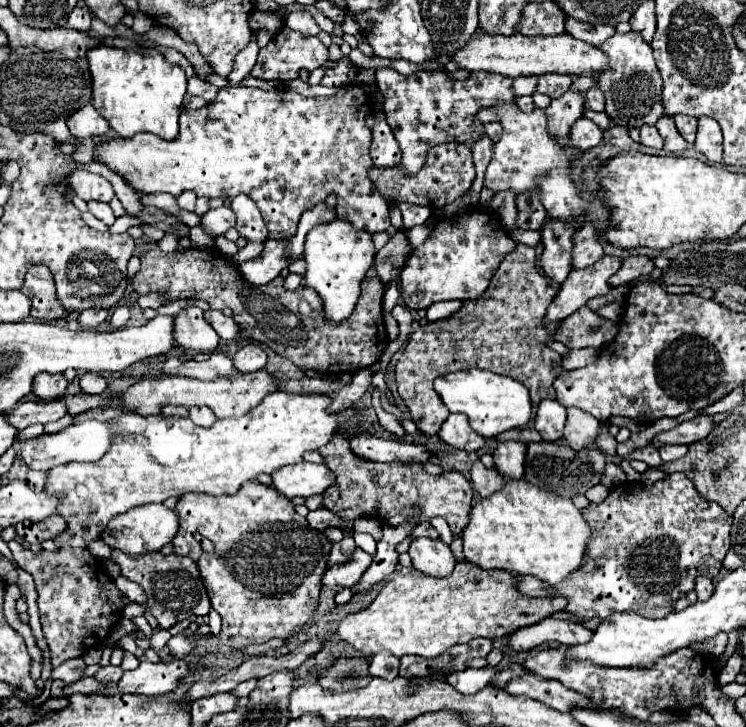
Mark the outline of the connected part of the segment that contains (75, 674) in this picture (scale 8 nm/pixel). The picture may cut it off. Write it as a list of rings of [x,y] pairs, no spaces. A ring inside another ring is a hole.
[[[83,656],[70,659],[66,663],[62,663],[60,667],[52,669],[52,679],[62,679],[64,683],[72,683],[74,679],[80,679],[84,675],[86,663]]]

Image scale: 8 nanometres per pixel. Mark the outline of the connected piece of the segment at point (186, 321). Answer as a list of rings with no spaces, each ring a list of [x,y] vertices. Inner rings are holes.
[[[190,307],[186,311],[180,311],[176,315],[176,341],[186,347],[194,349],[198,353],[212,353],[218,349],[218,335],[216,331],[204,321],[202,309]]]

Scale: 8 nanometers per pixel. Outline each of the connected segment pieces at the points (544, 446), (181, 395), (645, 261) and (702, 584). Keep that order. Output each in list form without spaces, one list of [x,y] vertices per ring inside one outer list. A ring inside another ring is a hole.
[[[530,443],[526,453],[526,469],[524,479],[544,491],[562,495],[562,497],[576,497],[584,495],[590,487],[600,483],[600,475],[606,465],[606,455],[600,449],[580,449],[574,451],[568,445],[558,443]]]
[[[260,369],[256,373],[236,375],[234,379],[216,379],[216,381],[198,381],[190,377],[144,377],[138,379],[132,387],[128,387],[122,395],[116,397],[116,407],[124,413],[136,413],[142,417],[148,415],[160,415],[164,405],[182,405],[182,407],[210,407],[218,419],[224,417],[240,417],[254,409],[268,393],[276,391],[278,385],[274,383],[272,375],[266,369]]]
[[[628,257],[624,263],[622,263],[622,269],[616,271],[612,277],[610,277],[610,285],[618,287],[618,285],[624,285],[624,283],[630,283],[634,279],[640,279],[642,275],[648,275],[654,271],[654,261],[648,259],[648,257]]]
[[[698,577],[698,579],[696,579],[696,587],[694,587],[694,591],[698,593],[698,599],[704,601],[704,599],[708,599],[708,597],[712,595],[714,585],[712,585],[712,581],[710,581],[708,577]]]

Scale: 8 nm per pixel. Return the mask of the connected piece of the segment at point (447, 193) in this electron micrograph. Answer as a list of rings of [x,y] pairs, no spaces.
[[[450,141],[450,143],[440,143],[434,145],[428,155],[426,155],[426,163],[424,167],[410,177],[402,177],[398,173],[398,169],[378,169],[372,167],[370,171],[370,179],[374,181],[376,189],[388,199],[388,203],[398,205],[402,201],[408,203],[416,203],[416,205],[428,205],[428,207],[444,207],[446,203],[452,203],[454,199],[462,197],[468,193],[468,189],[472,187],[472,181],[476,177],[476,169],[474,169],[474,161],[472,161],[472,151],[458,141]]]

